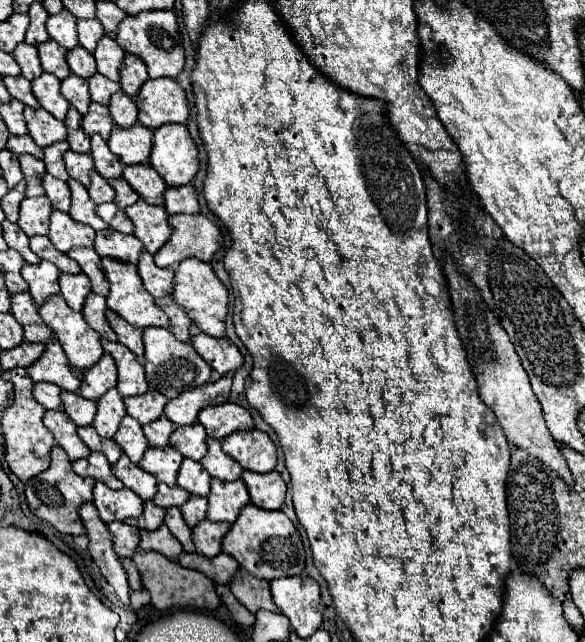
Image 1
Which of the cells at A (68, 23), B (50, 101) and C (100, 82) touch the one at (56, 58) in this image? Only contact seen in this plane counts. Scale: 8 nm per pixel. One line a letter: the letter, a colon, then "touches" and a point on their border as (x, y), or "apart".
A: touches (58, 44)
B: touches (52, 74)
C: apart

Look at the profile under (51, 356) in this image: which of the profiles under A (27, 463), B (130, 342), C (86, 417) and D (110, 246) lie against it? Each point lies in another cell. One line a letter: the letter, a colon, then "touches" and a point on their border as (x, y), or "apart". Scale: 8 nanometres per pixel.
A: touches (29, 376)
B: apart
C: touches (70, 391)
D: apart

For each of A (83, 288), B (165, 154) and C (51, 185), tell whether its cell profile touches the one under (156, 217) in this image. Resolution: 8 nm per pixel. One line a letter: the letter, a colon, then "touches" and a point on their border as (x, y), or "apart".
A: apart
B: apart
C: apart

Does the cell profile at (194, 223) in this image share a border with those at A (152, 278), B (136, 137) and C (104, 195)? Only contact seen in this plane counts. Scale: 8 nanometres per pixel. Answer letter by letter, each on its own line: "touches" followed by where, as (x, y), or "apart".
A: touches (158, 265)
B: apart
C: apart

